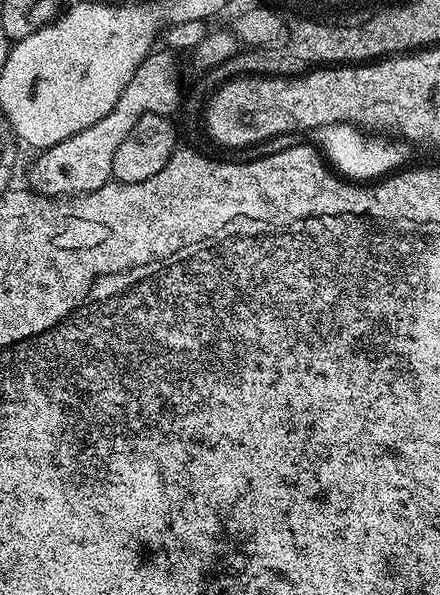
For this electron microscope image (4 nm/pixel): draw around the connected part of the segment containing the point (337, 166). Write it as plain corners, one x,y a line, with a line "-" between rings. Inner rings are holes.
325,124
323,127
308,130
307,135
340,176
360,183
380,180
398,172
412,162
410,160
415,152
414,145
405,139
393,140
381,135
370,135
349,124

